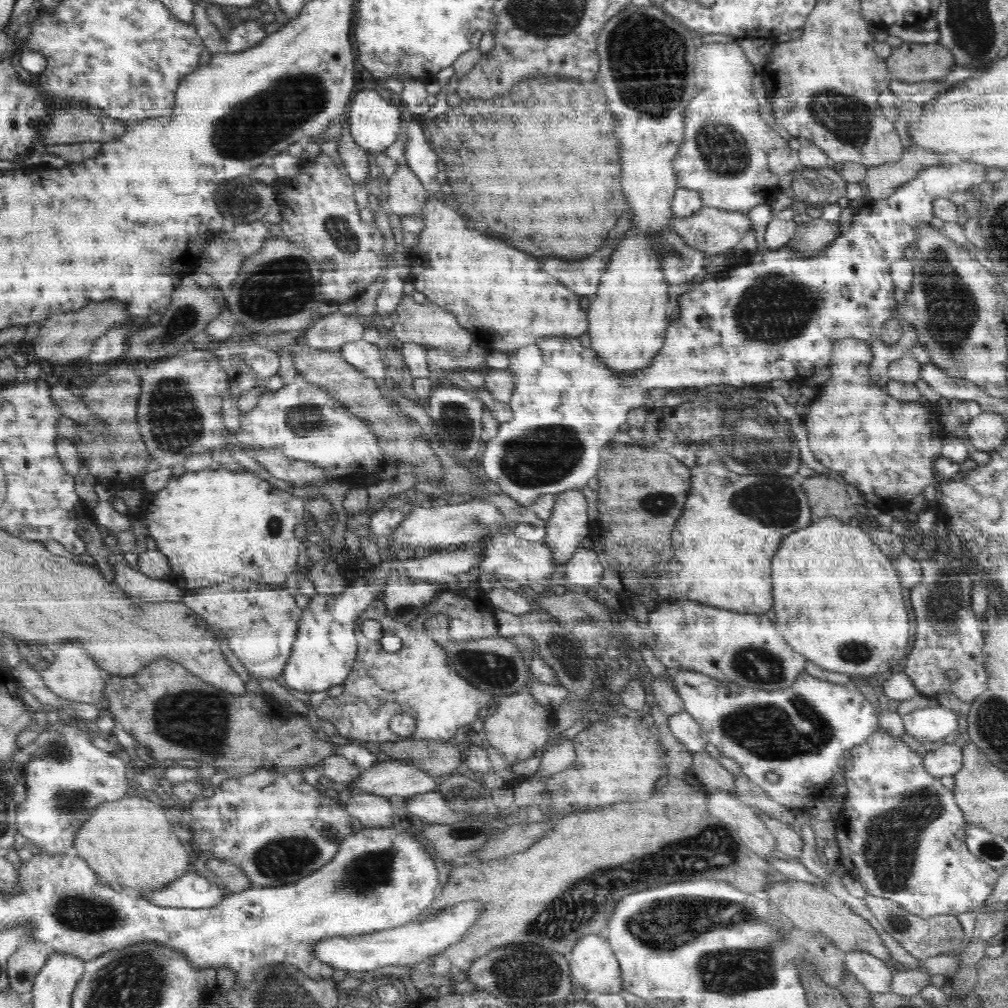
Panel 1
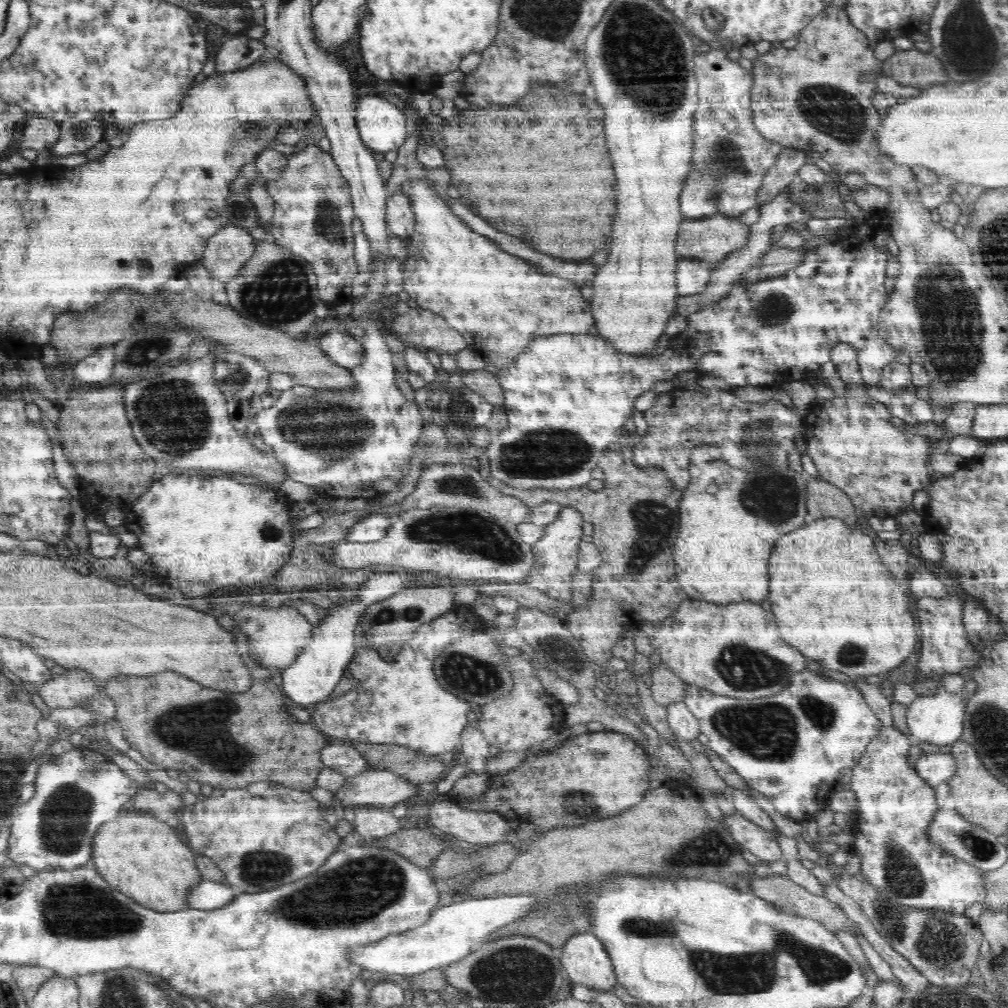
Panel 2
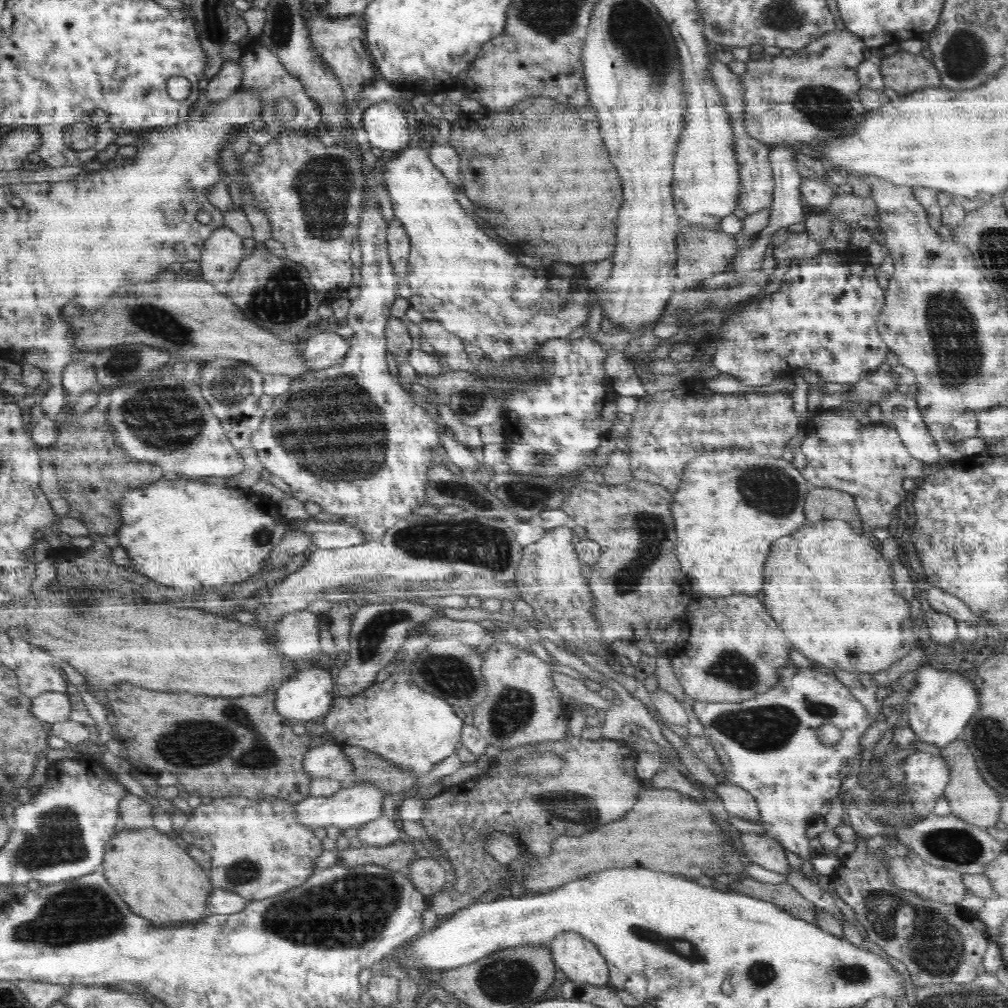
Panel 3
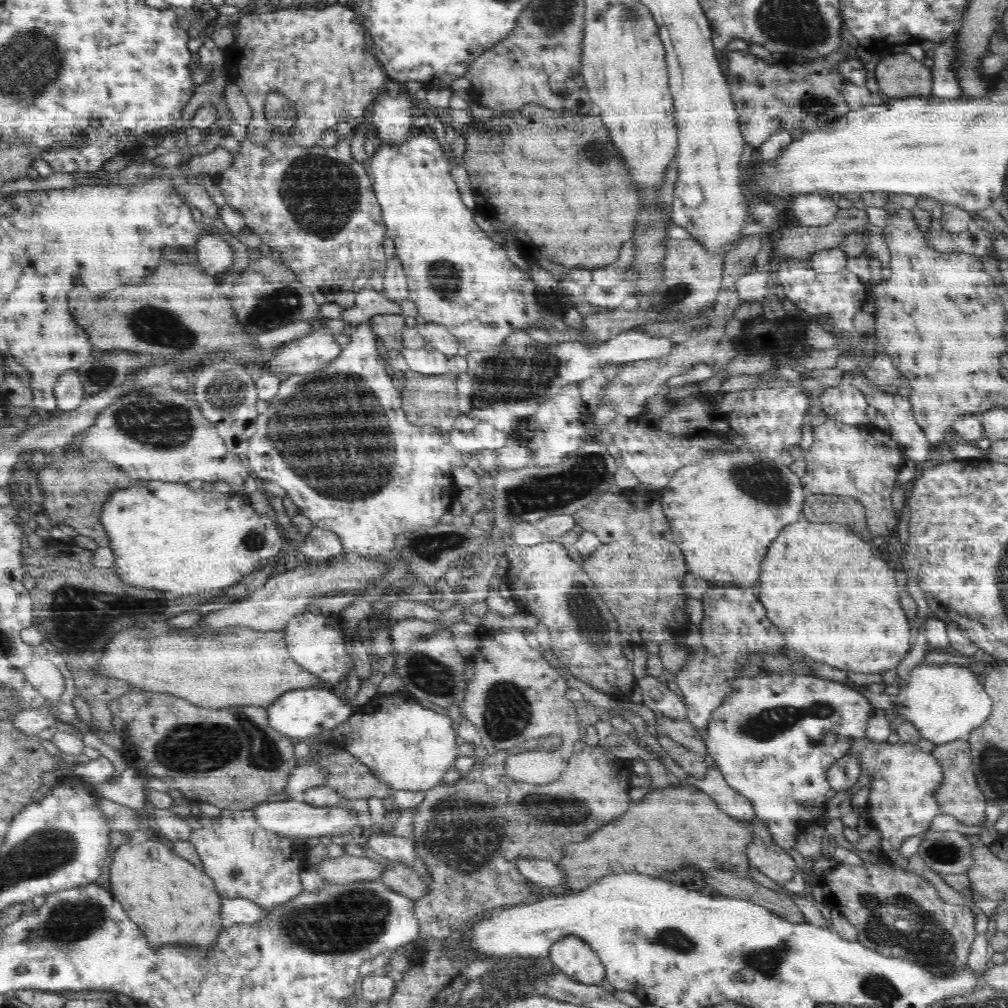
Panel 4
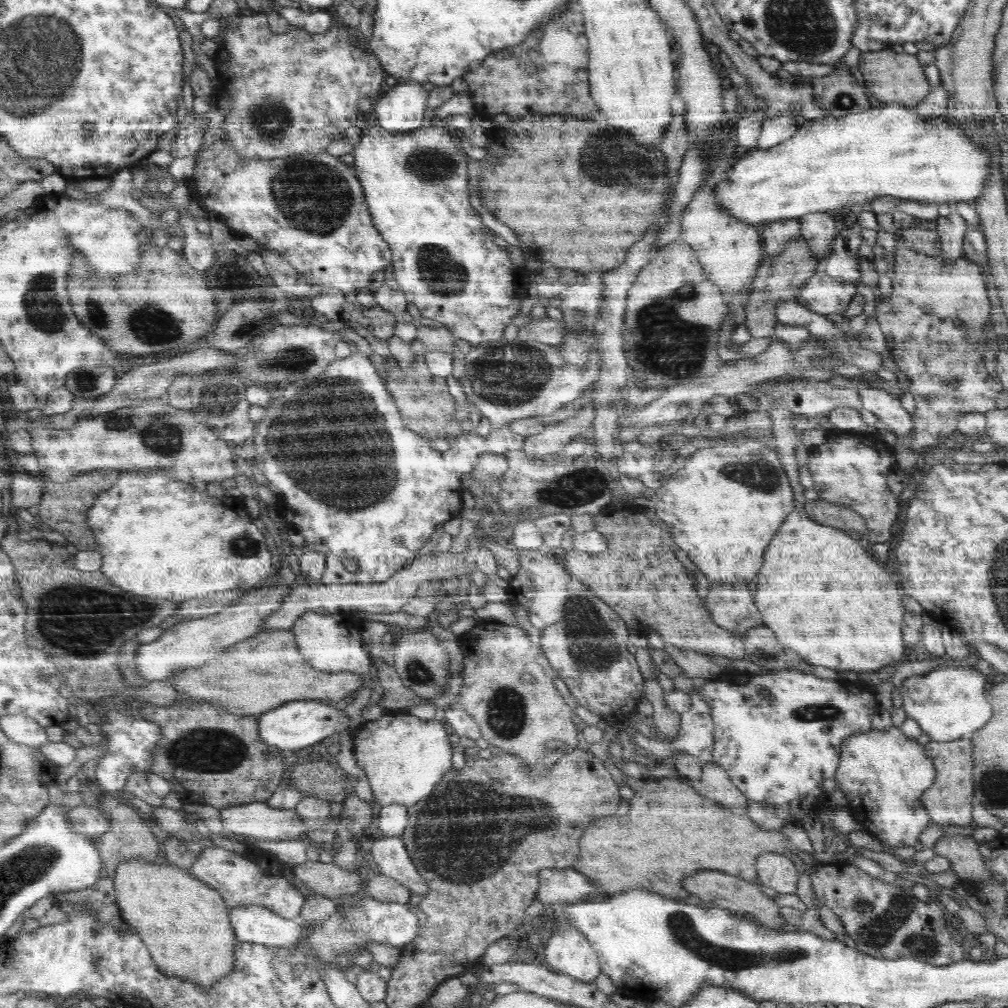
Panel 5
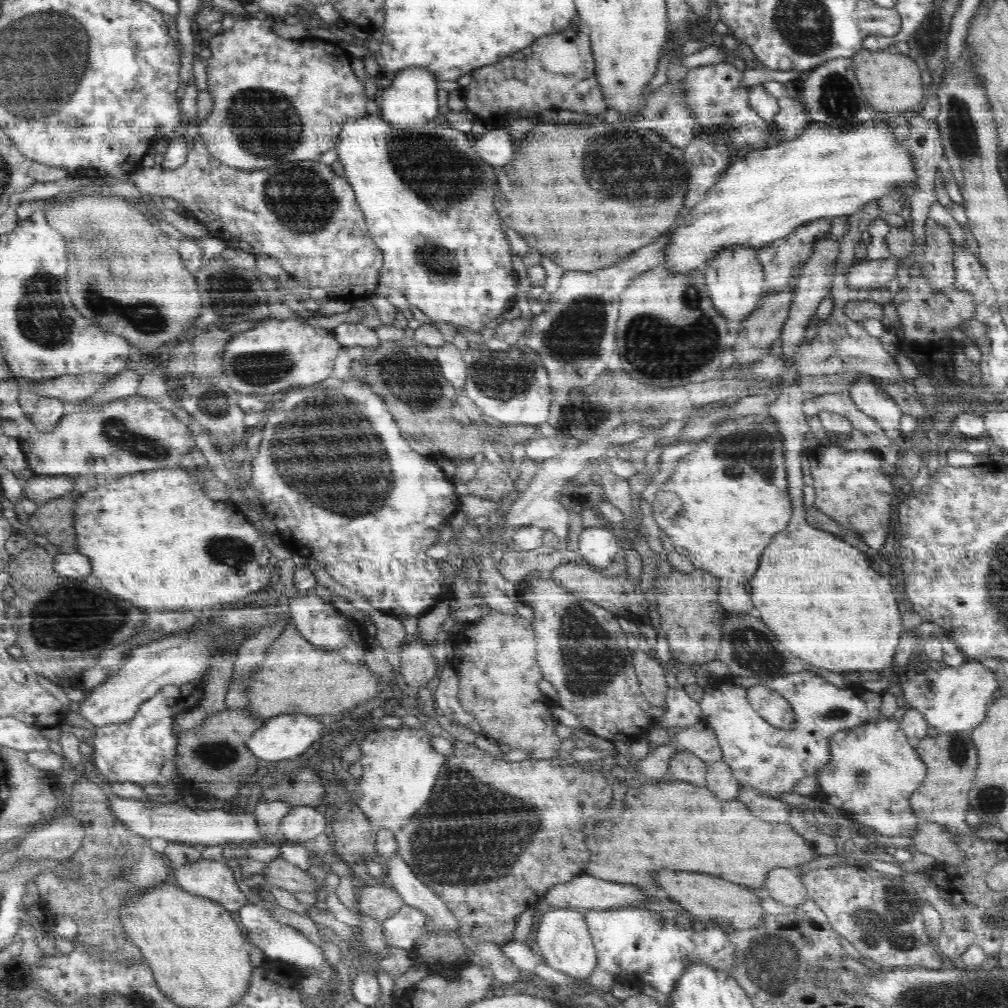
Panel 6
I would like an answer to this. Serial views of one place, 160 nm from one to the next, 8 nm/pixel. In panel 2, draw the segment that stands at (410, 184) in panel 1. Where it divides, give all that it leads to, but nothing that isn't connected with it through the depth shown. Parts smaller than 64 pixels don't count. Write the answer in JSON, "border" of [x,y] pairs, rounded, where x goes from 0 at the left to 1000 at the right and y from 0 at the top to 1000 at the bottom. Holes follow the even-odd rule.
{"border":[[[400,189],[385,193],[382,207],[385,228],[397,239],[405,241],[413,222],[413,215],[411,215],[405,193]]]}

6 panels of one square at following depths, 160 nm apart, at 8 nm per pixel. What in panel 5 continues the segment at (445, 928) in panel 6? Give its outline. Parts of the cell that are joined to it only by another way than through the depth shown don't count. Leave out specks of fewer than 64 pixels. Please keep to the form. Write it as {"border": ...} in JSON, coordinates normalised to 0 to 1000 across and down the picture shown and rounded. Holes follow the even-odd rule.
{"border":[[[399,829],[367,833],[365,850],[371,864],[401,877],[411,889],[424,889],[425,876],[409,855]]]}

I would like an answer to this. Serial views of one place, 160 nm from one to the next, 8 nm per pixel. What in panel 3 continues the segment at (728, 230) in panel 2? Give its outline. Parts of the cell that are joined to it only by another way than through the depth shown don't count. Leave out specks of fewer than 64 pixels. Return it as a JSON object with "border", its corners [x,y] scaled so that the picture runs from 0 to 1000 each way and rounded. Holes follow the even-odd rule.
{"border":[[[678,222],[678,229],[674,237],[672,252],[672,275],[683,281],[681,287],[690,287],[693,280],[705,276],[710,271],[723,268],[723,263],[732,252],[729,234],[718,231],[713,225],[708,227],[692,227]]]}

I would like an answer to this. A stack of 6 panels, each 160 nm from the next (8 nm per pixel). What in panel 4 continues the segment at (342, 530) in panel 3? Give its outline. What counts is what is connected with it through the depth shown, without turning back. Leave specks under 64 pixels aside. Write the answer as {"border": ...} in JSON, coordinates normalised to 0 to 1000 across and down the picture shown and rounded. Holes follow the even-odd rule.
{"border":[[[307,524],[306,532],[296,544],[307,558],[327,558],[340,545],[336,532],[323,524]]]}

